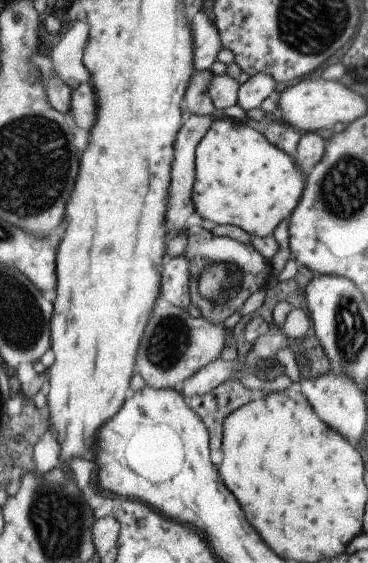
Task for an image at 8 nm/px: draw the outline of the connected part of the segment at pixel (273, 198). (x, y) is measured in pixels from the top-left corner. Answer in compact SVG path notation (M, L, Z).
M233 117L214 120L194 150L194 179L190 202L194 212L216 225L233 225L251 237L271 235L273 228L292 213L304 187L305 174L292 162L291 155L269 144L262 133Z

